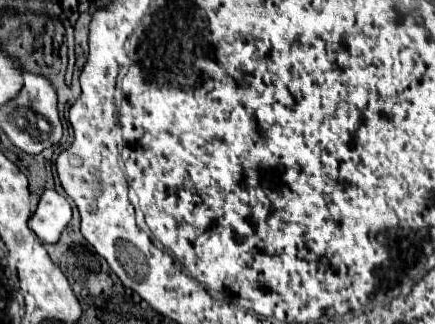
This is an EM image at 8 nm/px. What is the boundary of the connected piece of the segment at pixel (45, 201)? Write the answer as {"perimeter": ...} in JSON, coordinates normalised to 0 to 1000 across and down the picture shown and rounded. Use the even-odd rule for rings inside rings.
{"perimeter":[[[103,590],[71,670],[71,707],[99,750],[131,750],[140,713],[163,682],[163,633],[131,590]]]}

